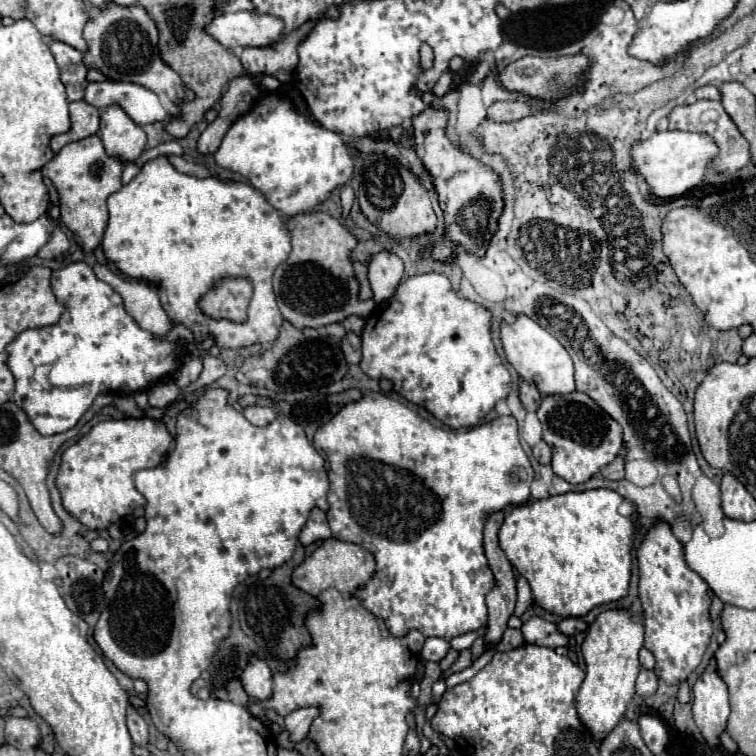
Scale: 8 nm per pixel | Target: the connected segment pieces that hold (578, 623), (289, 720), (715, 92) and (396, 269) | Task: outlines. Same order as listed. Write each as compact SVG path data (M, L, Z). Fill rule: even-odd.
M569 617L569 619L563 619L557 623L557 629L565 635L575 635L579 631L587 631L587 623L583 619L577 619L577 617Z
M303 707L289 713L285 717L285 725L287 731L291 733L291 741L301 741L309 733L309 727L313 719L317 719L317 715L319 715L319 707Z
M715 85L699 87L699 89L695 91L695 95L697 95L699 99L715 99L715 101L719 101L719 99L721 99L721 91L719 91Z
M383 251L373 257L369 265L369 283L373 289L375 303L389 299L403 277L403 263L395 253Z

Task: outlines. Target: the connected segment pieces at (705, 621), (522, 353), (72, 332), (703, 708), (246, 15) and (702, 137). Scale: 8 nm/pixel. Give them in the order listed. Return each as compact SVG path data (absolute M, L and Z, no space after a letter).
M657 523L649 531L637 551L637 559L641 571L639 599L645 611L645 647L655 655L655 675L667 685L679 685L701 663L713 633L709 619L709 587L687 567L683 545L675 539L667 523Z
M519 315L515 323L503 323L501 341L507 361L515 367L521 379L533 383L541 391L541 395L567 395L569 391L575 391L573 361L569 353L551 333L539 327L533 319L529 319L527 315Z
M79 261L53 271L51 287L57 301L65 305L61 319L51 327L23 331L7 347L7 363L17 383L13 401L29 415L41 435L71 429L103 391L133 395L179 369L185 347L157 341L141 329L127 315L119 293L97 279L87 263Z
M715 659L709 661L703 675L693 685L693 717L711 747L719 745L719 735L727 727L729 693L717 671Z
M255 11L223 13L207 25L207 33L223 47L267 47L281 39L283 19Z
M659 131L647 141L639 141L633 147L635 171L645 177L651 191L657 197L681 197L689 189L701 185L705 171L709 169L713 157L717 157L719 147L705 133L691 131Z

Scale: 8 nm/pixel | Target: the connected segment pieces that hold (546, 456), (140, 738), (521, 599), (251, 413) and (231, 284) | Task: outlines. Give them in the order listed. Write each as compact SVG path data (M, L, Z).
M539 441L535 447L533 447L533 457L541 463L541 465L549 465L551 463L551 447L543 441Z
M131 703L127 705L127 727L135 745L147 745L147 723Z
M517 575L517 603L514 611L517 617L523 615L523 611L527 607L531 607L531 599L533 599L533 593L531 593L531 587L529 587L527 579L521 577L521 575Z
M263 405L247 407L247 409L243 409L243 415L247 417L247 421L249 421L249 423L259 425L259 427L269 425L269 423L277 417L277 413L275 413L271 407L263 407Z
M221 279L215 289L211 289L201 299L201 309L213 319L247 319L247 297L251 297L253 287L247 279Z

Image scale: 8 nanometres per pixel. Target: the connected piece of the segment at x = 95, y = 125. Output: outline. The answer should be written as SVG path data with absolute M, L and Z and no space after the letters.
M85 101L71 103L69 105L69 115L71 115L71 129L67 133L53 135L53 139L51 139L53 153L59 153L63 149L63 145L67 145L71 141L85 139L85 137L95 135L99 131L101 111L91 107L91 105L87 105Z

